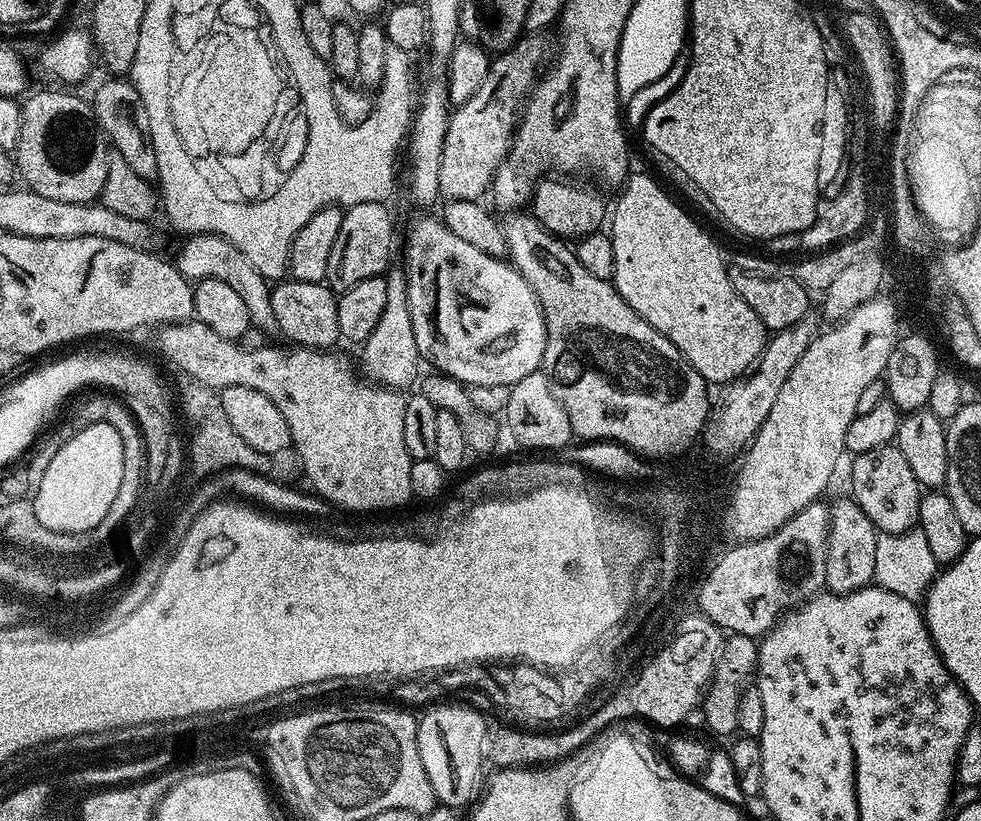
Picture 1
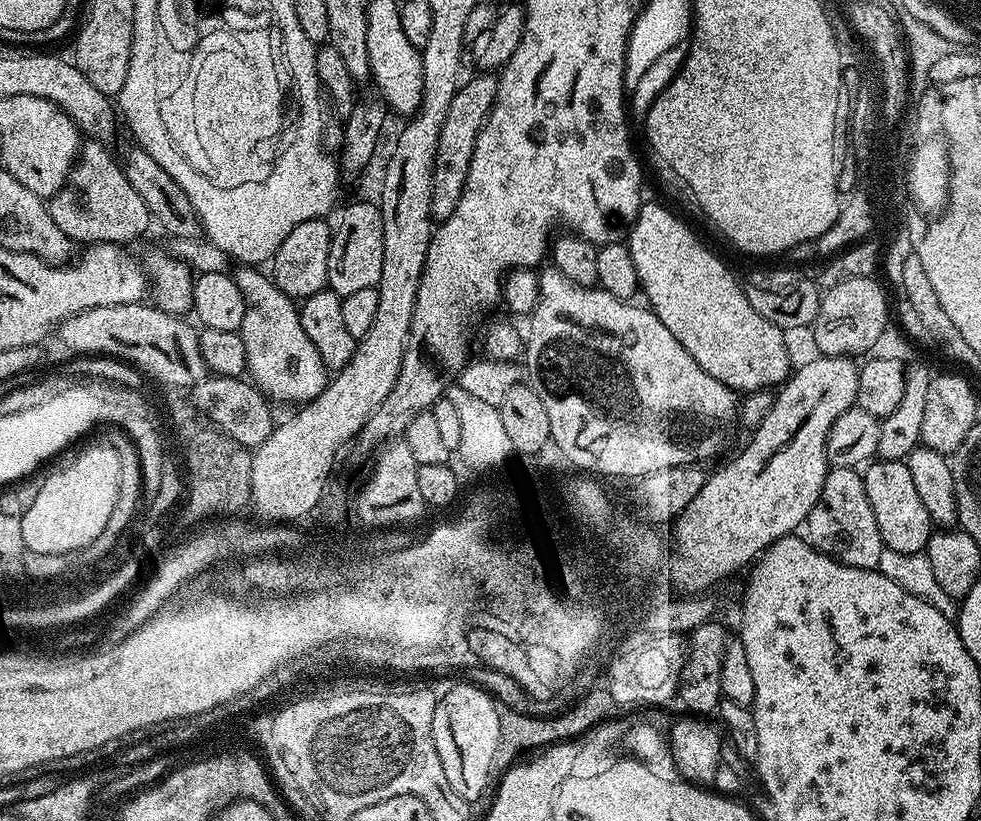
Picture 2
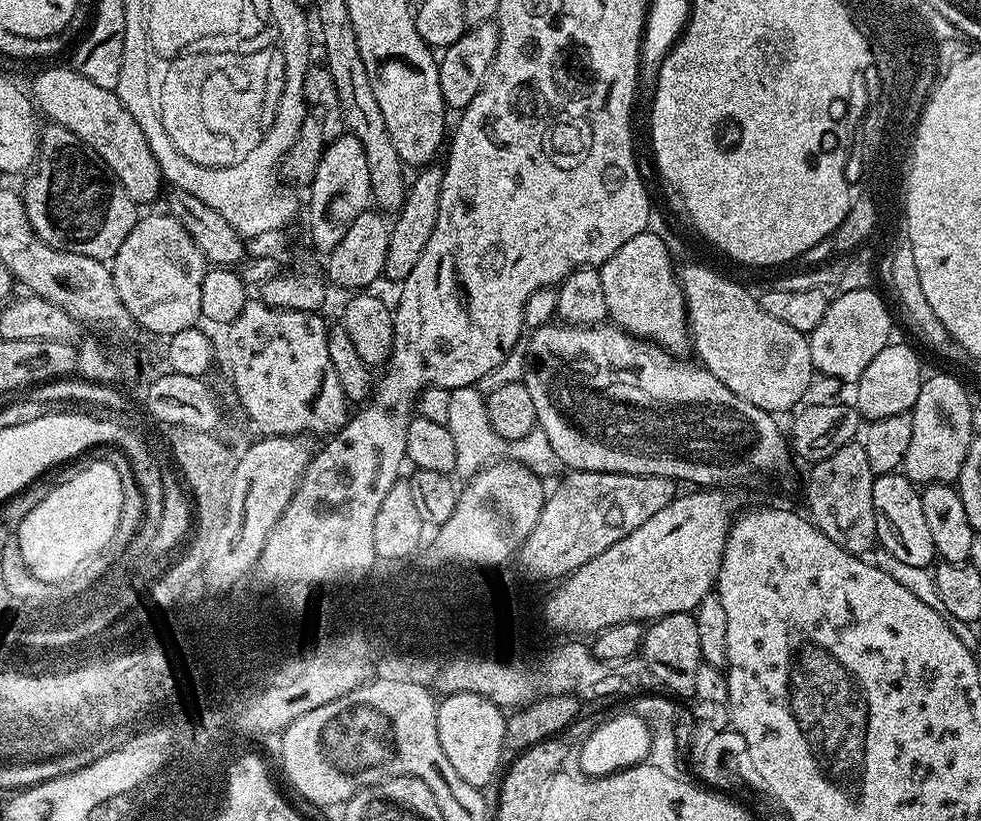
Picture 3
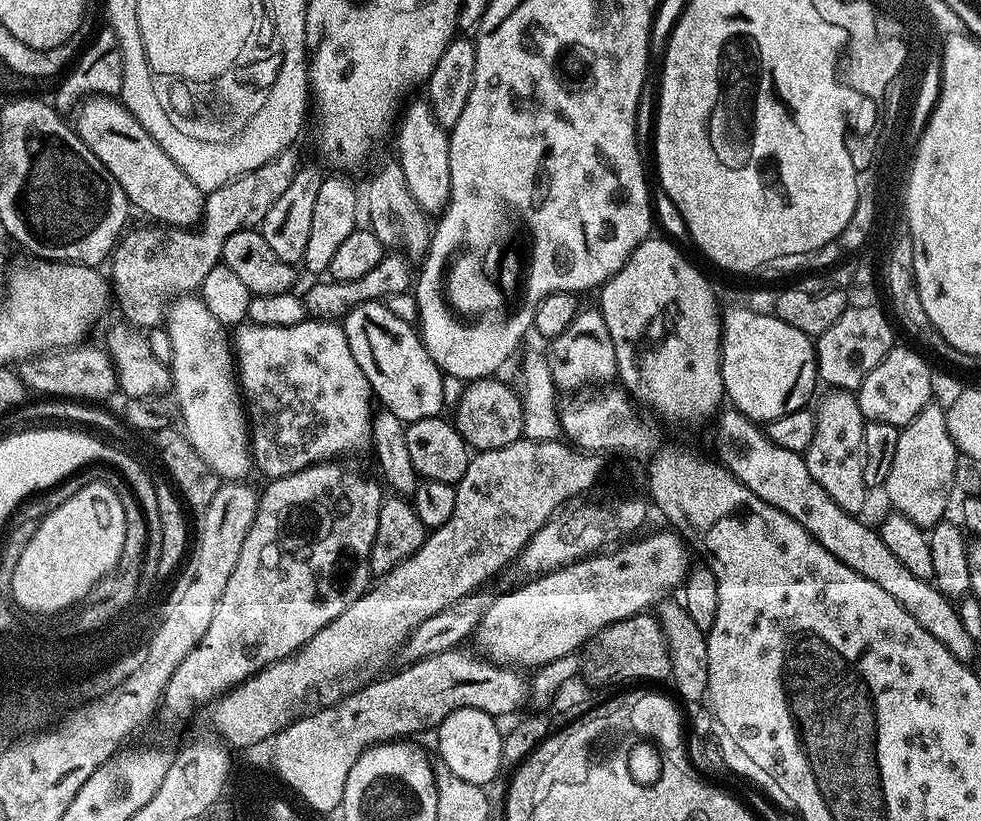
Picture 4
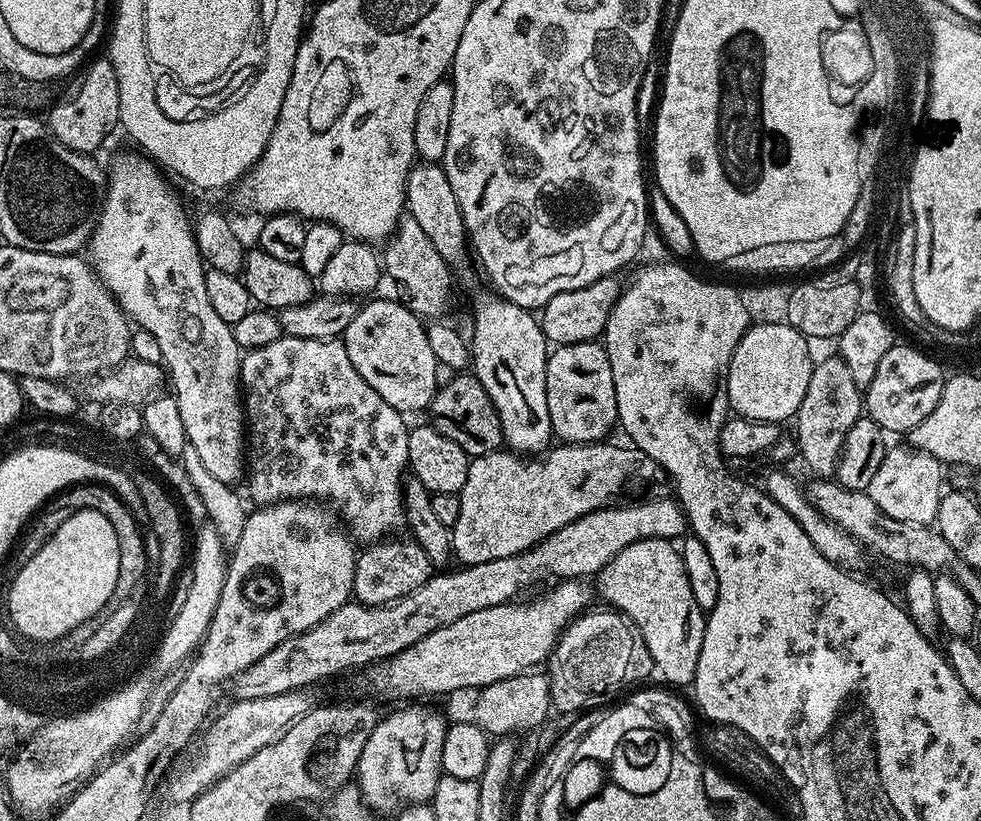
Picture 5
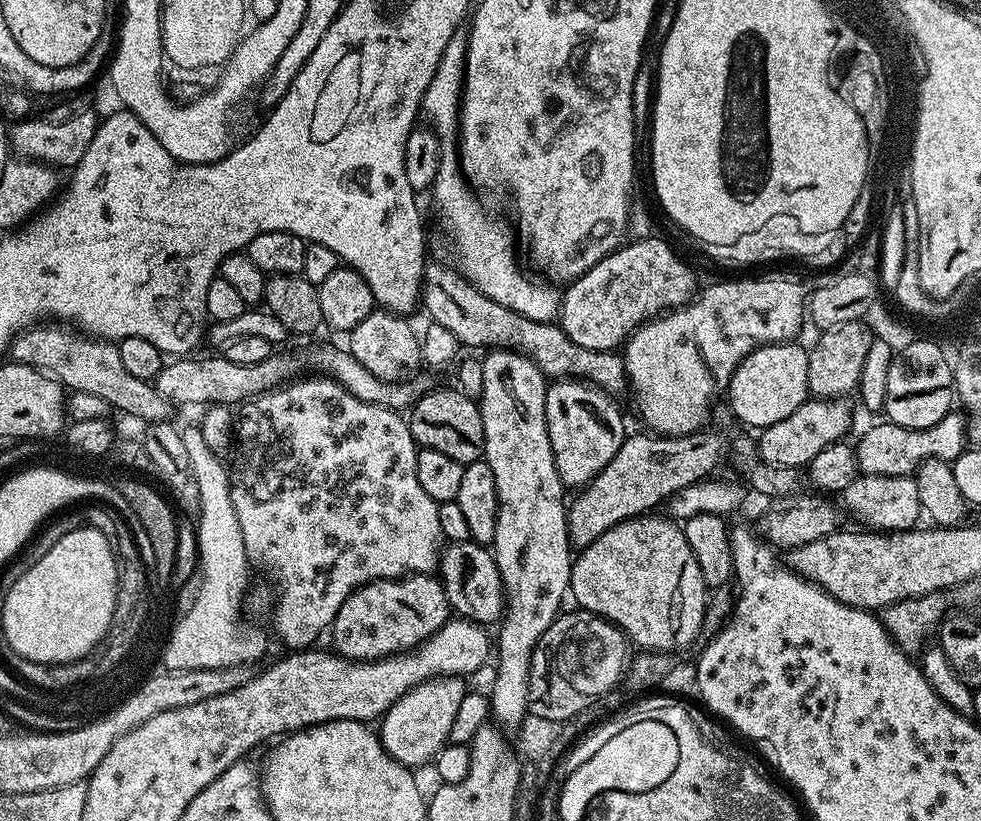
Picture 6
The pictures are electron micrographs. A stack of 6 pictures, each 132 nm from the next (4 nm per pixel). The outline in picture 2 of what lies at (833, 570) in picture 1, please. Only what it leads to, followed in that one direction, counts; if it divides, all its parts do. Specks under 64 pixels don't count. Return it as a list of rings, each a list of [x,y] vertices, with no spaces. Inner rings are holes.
[[[829,467],[822,482],[822,494],[818,494],[818,502],[808,515],[807,528],[806,536],[812,547],[830,558],[855,568],[878,568],[885,547],[870,498],[866,498],[864,477],[856,468]]]

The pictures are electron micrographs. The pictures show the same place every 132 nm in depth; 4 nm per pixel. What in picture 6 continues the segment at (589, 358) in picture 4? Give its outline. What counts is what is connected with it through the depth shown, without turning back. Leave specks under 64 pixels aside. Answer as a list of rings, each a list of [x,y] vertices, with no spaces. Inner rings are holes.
[[[556,378],[546,388],[546,426],[558,478],[576,490],[592,481],[618,454],[626,429],[613,397],[597,384],[579,378]]]

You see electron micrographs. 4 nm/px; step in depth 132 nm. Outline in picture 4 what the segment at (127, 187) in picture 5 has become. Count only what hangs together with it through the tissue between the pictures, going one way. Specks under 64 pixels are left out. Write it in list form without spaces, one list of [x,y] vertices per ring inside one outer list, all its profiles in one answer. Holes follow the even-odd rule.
[[[196,294],[171,301],[166,327],[170,346],[174,346],[170,371],[178,416],[181,421],[184,419],[182,431],[204,461],[220,475],[221,481],[243,481],[247,477],[244,475],[253,471],[254,461],[229,329],[206,310],[204,301]]]

